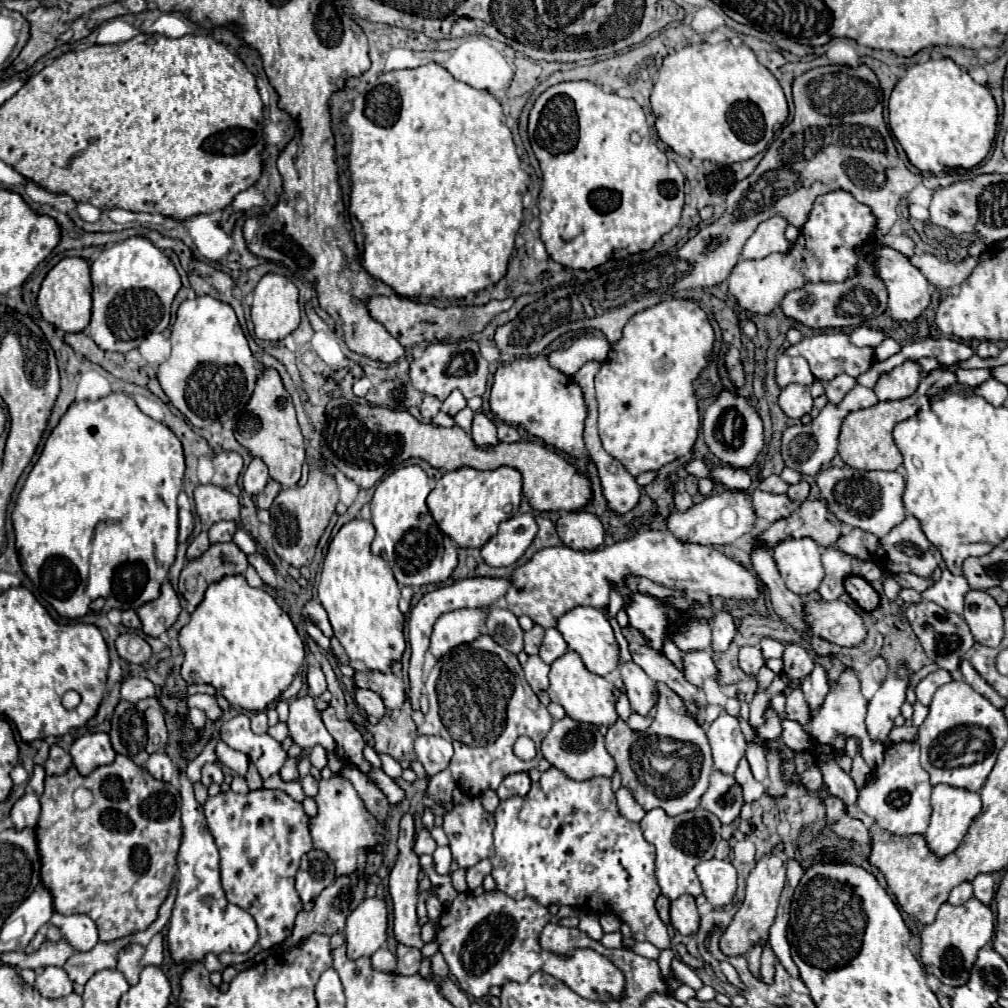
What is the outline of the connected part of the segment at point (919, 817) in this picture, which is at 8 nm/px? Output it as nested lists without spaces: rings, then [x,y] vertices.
[[[899,742],[887,746],[883,766],[877,768],[877,774],[871,774],[871,780],[859,792],[859,800],[855,804],[891,834],[925,834],[931,818],[931,790],[933,786],[929,776],[919,764],[919,744]]]

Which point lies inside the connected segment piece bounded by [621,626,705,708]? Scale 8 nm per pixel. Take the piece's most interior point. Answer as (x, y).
(656, 664)

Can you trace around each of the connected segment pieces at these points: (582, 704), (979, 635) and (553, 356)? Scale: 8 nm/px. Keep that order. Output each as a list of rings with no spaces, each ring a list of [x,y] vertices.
[[[573,650],[563,654],[559,660],[551,664],[549,672],[549,698],[551,702],[557,702],[565,708],[567,716],[571,716],[577,722],[587,722],[595,726],[611,726],[619,716],[615,712],[615,696],[613,696],[613,684],[609,684],[603,676],[591,674],[581,656]]]
[[[969,590],[965,594],[965,622],[969,624],[975,640],[983,646],[999,646],[1003,640],[1003,614],[1001,606],[983,590]]]
[[[581,336],[568,349],[551,352],[548,360],[554,368],[567,376],[573,376],[585,362],[603,362],[607,358],[609,348],[611,344],[607,342],[607,338]]]

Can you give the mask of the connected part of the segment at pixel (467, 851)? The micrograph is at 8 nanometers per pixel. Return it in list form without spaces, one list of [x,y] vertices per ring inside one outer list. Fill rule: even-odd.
[[[469,798],[445,814],[443,830],[449,838],[453,860],[461,868],[471,868],[483,858],[493,856],[493,828],[495,820],[479,798]]]

